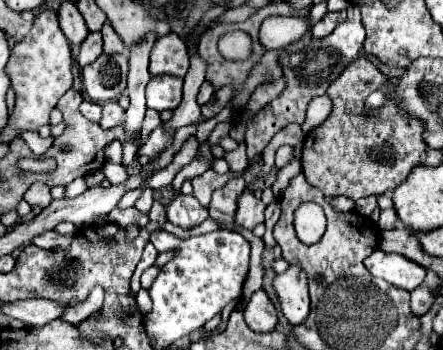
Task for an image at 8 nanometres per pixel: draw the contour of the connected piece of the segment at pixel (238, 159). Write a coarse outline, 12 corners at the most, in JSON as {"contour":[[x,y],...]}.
{"contour":[[245,144],[227,152],[225,160],[233,172],[247,170],[249,160]]}

